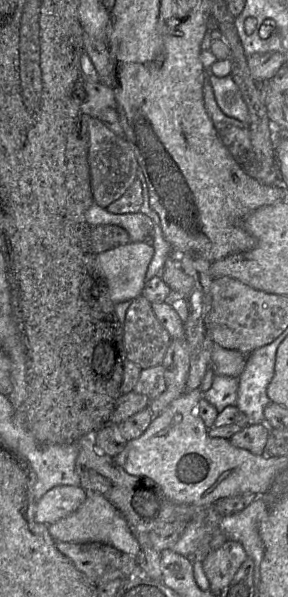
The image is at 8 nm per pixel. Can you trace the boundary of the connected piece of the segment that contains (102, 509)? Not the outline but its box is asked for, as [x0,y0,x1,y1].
[47,493,140,557]

